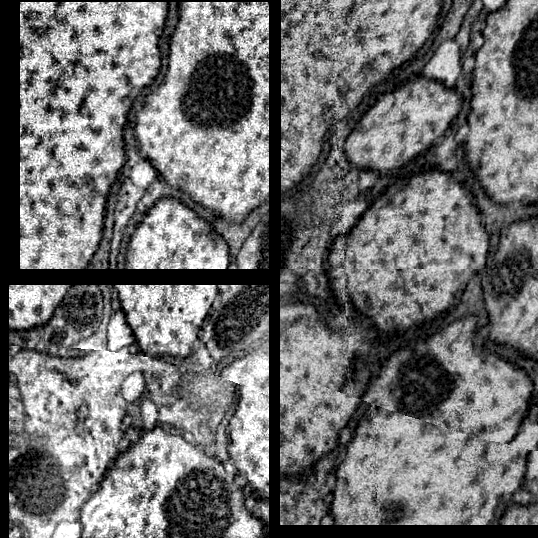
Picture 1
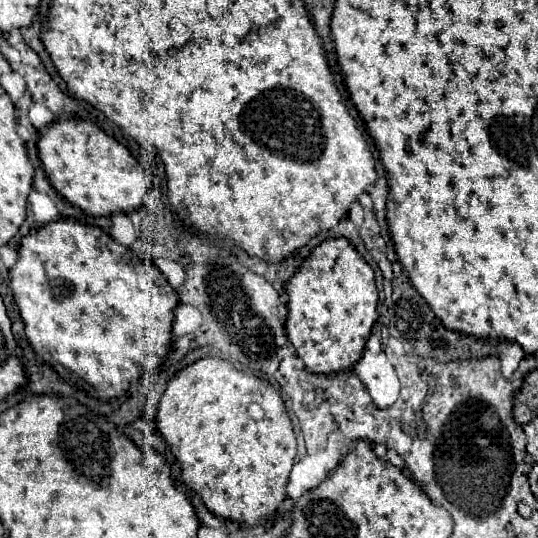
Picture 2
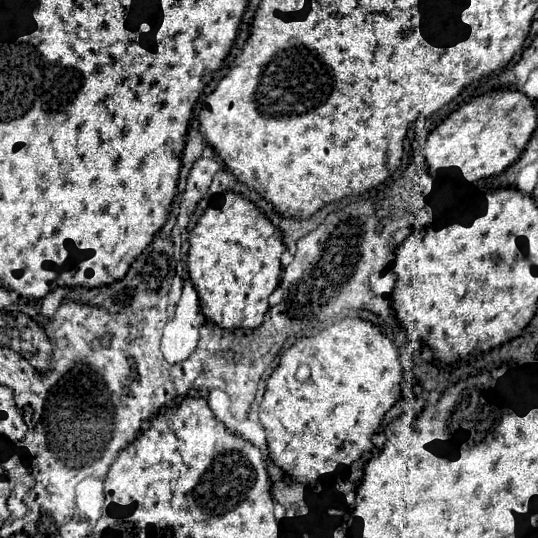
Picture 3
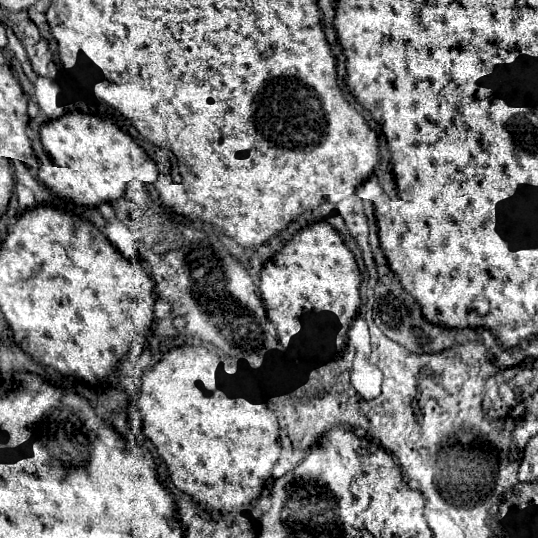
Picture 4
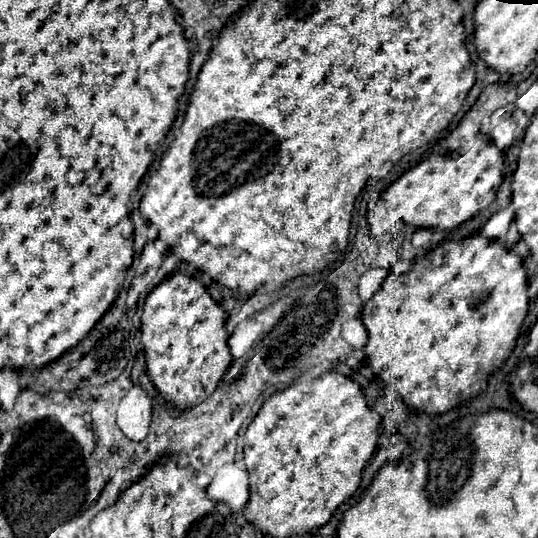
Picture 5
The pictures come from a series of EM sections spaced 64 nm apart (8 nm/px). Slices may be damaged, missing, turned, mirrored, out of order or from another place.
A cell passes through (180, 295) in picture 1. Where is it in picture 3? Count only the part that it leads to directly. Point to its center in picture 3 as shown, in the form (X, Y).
(235, 254)

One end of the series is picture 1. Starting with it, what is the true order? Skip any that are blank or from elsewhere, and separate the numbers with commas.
1, 4, 3, 2, 5

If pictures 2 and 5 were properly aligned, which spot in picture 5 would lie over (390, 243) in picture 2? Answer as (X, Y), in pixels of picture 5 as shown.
(128, 269)

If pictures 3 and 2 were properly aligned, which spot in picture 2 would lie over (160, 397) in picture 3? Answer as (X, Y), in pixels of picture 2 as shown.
(396, 439)

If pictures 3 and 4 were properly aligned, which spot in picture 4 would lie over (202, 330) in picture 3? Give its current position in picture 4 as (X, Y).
(343, 370)

